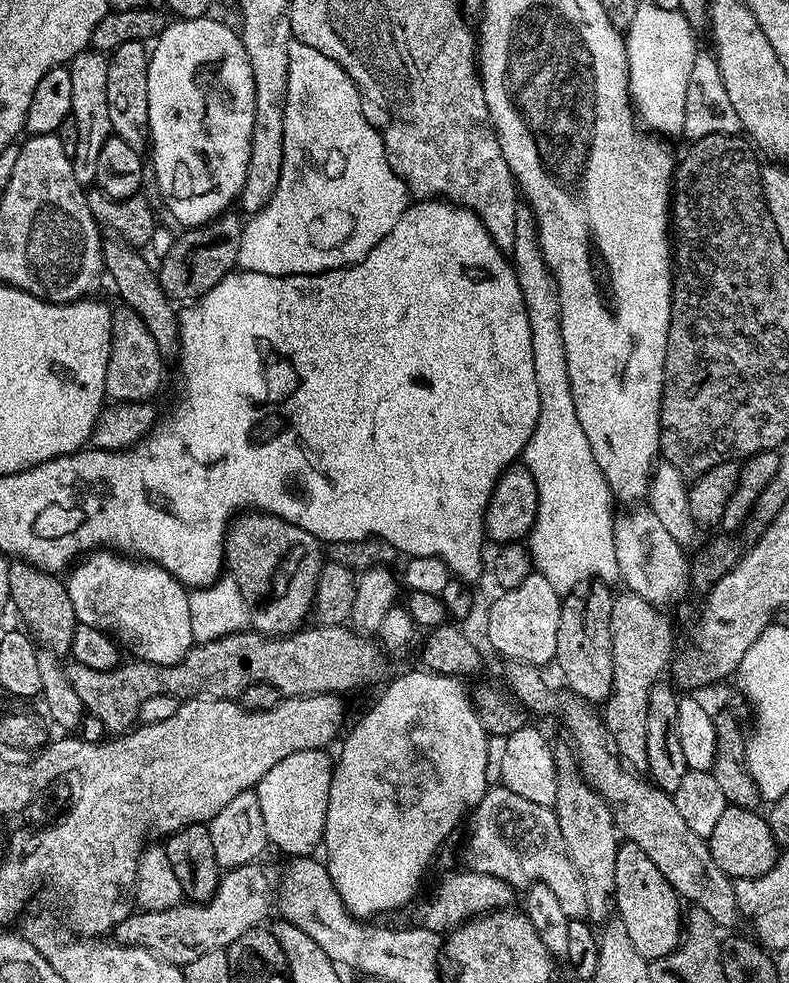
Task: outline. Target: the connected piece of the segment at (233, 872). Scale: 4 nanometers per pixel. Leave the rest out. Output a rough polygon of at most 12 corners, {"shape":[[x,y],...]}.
{"shape":[[227,869],[209,900],[134,910],[118,944],[177,966],[265,923],[274,876]]}

